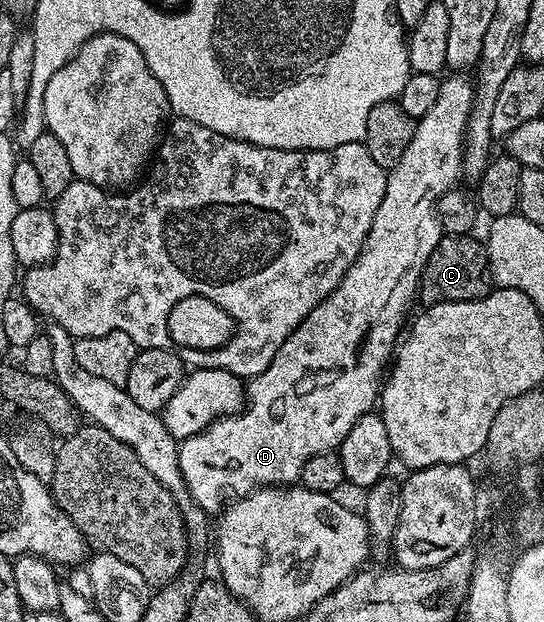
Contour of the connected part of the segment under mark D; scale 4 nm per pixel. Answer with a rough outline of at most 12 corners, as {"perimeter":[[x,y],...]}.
{"perimeter":[[441,79],[337,288],[180,440],[206,513],[296,484],[374,410],[474,80]]}

